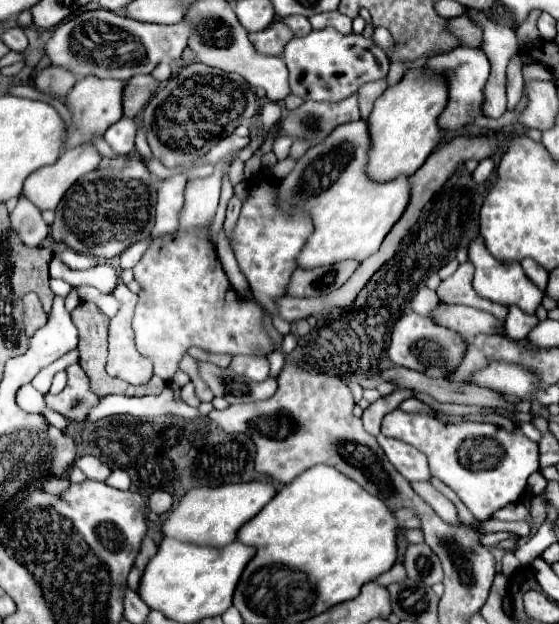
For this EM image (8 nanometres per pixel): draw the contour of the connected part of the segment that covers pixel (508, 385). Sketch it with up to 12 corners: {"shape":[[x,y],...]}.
{"shape":[[490,363],[472,381],[498,393],[526,397],[532,373],[512,363]]}

